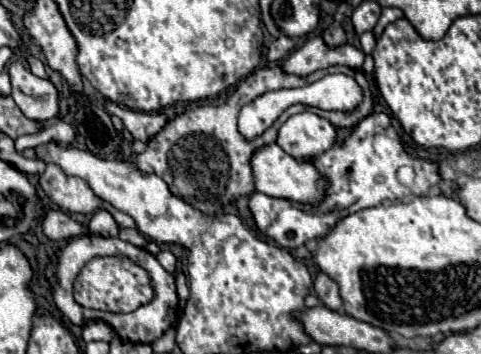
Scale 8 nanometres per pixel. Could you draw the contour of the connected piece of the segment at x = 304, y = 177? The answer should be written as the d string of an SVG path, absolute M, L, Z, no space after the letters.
M263 145L251 155L251 173L255 189L269 197L283 197L299 203L317 203L325 197L325 177L305 161L297 161L291 155L283 153L279 145Z

